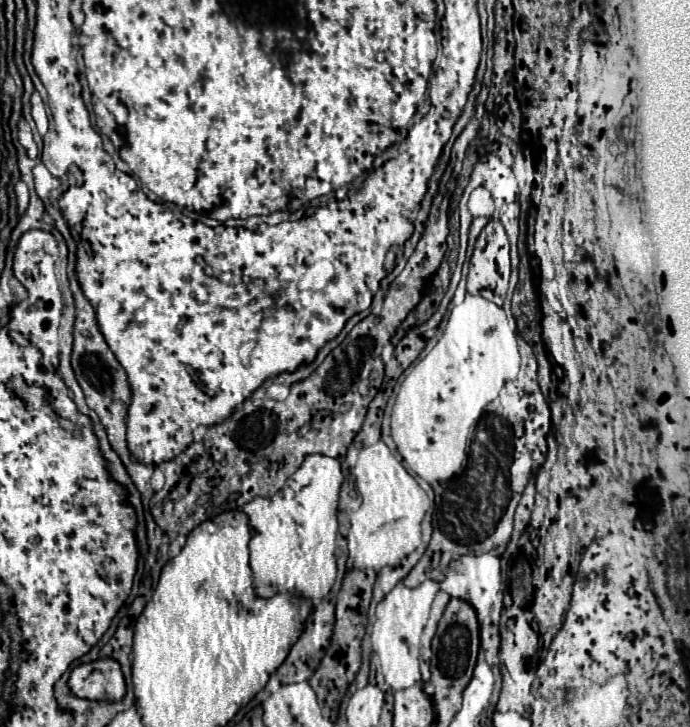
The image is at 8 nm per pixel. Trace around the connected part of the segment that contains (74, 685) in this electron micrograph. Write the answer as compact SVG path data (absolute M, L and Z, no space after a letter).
M101 658L73 668L69 690L77 698L97 702L119 702L125 696L125 680L119 662Z

